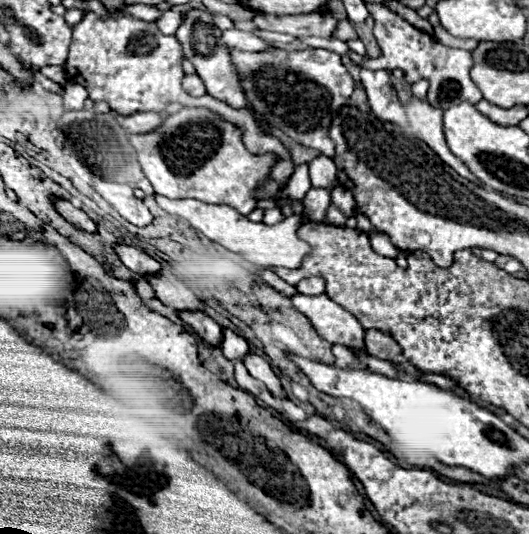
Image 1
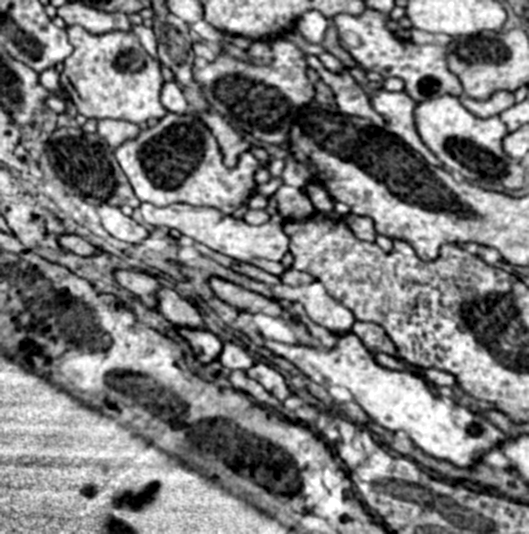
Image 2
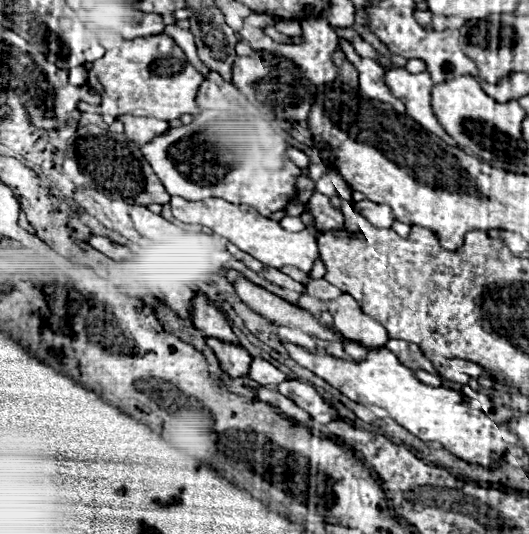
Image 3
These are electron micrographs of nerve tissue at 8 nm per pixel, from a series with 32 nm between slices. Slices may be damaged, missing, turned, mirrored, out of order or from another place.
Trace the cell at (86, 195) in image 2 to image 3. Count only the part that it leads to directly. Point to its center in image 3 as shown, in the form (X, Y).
(115, 165)

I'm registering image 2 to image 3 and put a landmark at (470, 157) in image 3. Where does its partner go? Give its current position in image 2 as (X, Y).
(447, 171)

